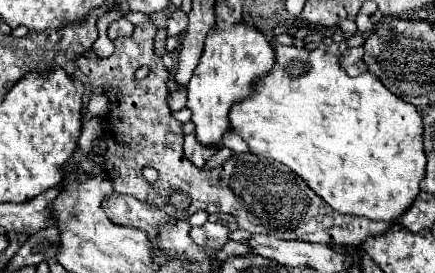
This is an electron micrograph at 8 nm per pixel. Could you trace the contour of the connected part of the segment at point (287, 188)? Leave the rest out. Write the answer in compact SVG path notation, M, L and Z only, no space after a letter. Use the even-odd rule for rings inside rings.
M144 23L136 27L134 37L118 37L114 39L116 51L102 59L94 53L94 49L88 49L76 59L78 69L88 77L90 89L94 95L104 95L110 103L110 113L104 117L104 135L102 139L106 141L106 151L104 151L104 173L106 177L114 183L114 193L120 195L132 195L140 199L142 203L166 209L172 217L176 215L176 209L166 203L168 193L172 191L186 191L192 197L190 209L184 213L186 217L204 209L208 213L230 213L236 217L238 227L246 229L250 233L260 233L260 235L274 235L278 239L298 239L298 241L308 241L308 243L334 243L334 245L360 245L364 243L366 237L384 233L390 229L392 223L378 223L370 219L362 219L356 215L342 215L334 213L334 209L322 201L306 183L302 177L298 177L294 171L286 169L282 163L276 163L266 157L256 157L254 153L236 153L228 161L224 161L220 167L214 169L198 169L194 163L190 163L184 157L182 143L184 143L184 133L182 133L182 123L172 117L172 109L166 103L168 97L168 69L162 63L162 57L156 55L154 51L154 35L156 35L156 25L154 23ZM138 67L150 67L150 75L142 81L134 81L134 71ZM144 167L154 167L160 173L160 179L154 185L148 185L142 177Z

